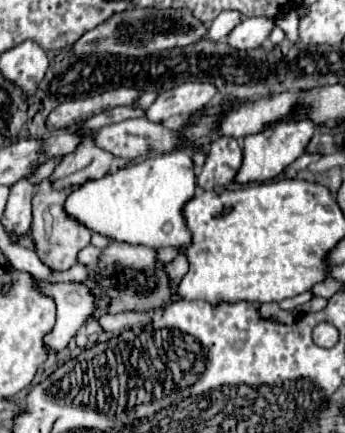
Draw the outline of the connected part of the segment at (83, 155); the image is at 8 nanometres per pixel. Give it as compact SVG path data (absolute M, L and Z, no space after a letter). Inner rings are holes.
M83 137L77 149L61 161L61 165L53 171L49 179L57 189L67 187L67 185L81 185L83 181L101 179L113 168L115 171L128 162L126 159L115 157L103 147L99 147L93 141L93 137Z

